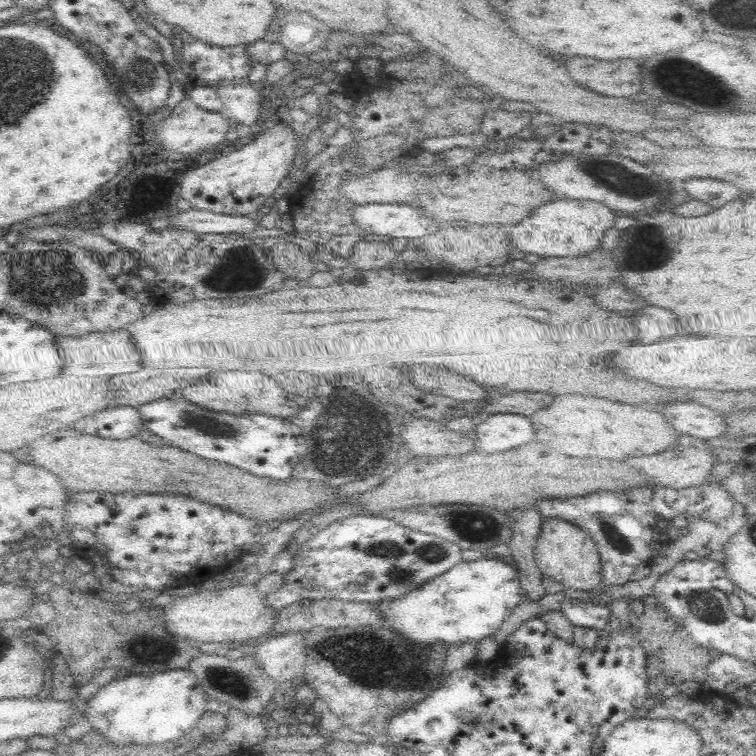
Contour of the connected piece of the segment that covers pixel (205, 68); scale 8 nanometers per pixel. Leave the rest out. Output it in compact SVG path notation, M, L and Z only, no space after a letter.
M183 42L182 63L192 66L194 73L202 82L212 84L213 87L218 84L248 84L248 75L252 70L254 61L246 55L246 45L239 46L207 46L203 42Z

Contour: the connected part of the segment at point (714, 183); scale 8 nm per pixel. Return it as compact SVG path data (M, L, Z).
M708 178L684 182L684 188L692 198L712 204L714 208L724 206L726 202L730 202L738 196L738 188L734 188L732 184L726 184L720 180L708 180Z

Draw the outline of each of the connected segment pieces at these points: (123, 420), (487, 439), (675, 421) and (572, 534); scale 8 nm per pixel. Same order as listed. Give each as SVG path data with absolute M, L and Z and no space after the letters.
M130 406L96 412L88 418L78 420L74 424L74 428L82 430L86 434L92 434L92 436L114 438L114 440L124 440L124 438L130 438L144 430L139 412Z
M516 414L488 415L488 420L480 426L476 424L476 436L478 436L478 448L482 452L504 452L510 448L518 448L534 438L532 426L528 418L516 416Z
M676 402L668 404L662 410L662 416L666 422L674 426L676 432L680 434L690 434L694 438L716 438L726 430L724 416L720 418L718 412L698 406L694 402Z
M546 518L534 548L534 559L542 576L563 584L567 591L596 592L601 590L602 562L598 548L586 530L558 520Z

